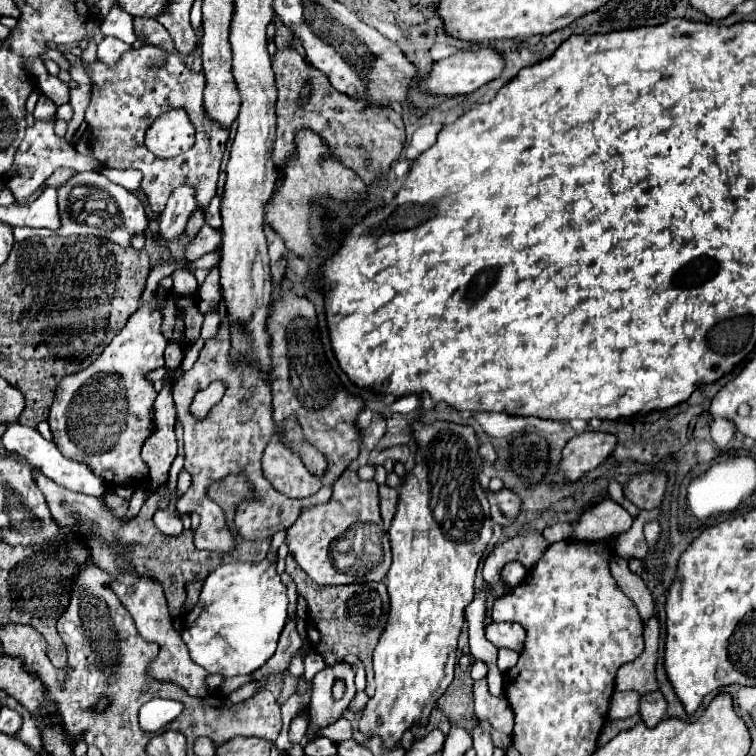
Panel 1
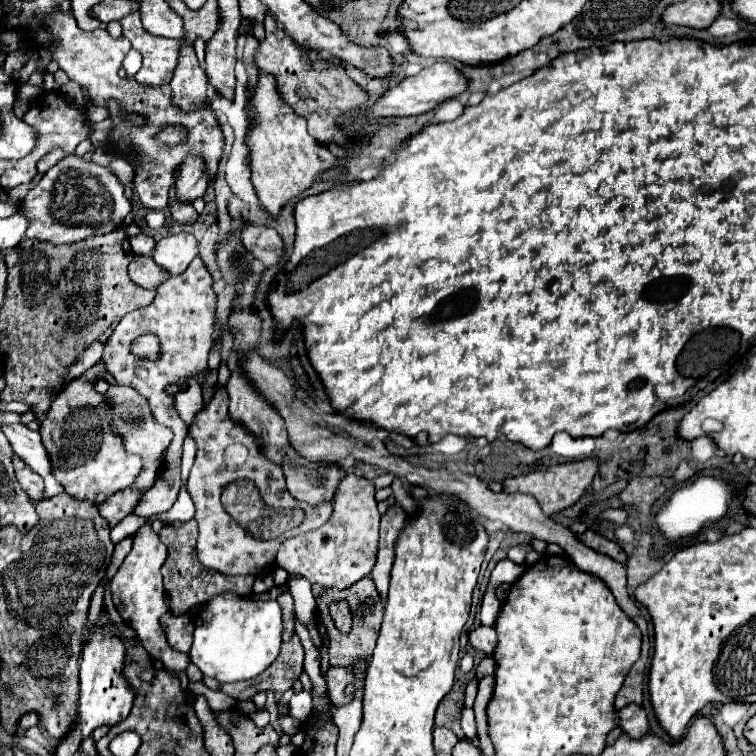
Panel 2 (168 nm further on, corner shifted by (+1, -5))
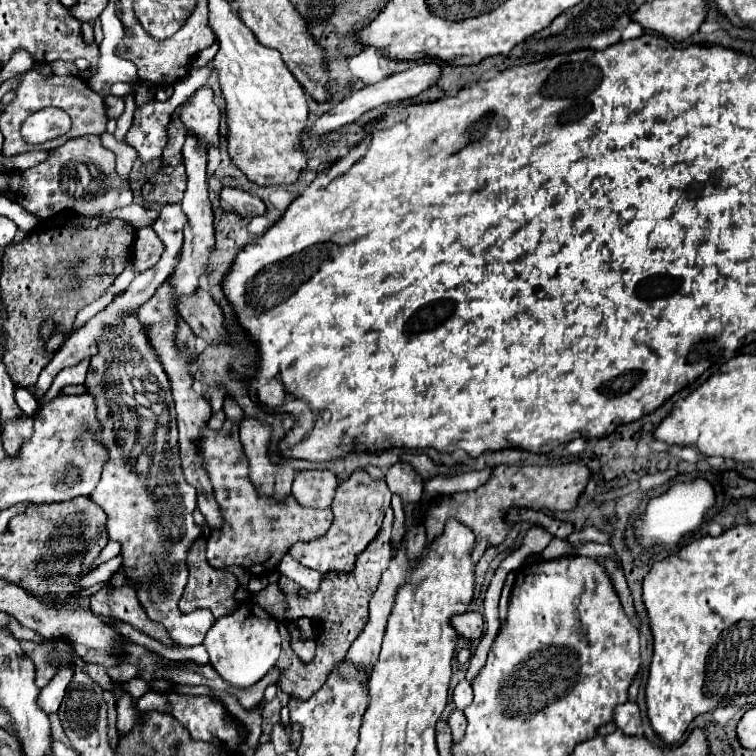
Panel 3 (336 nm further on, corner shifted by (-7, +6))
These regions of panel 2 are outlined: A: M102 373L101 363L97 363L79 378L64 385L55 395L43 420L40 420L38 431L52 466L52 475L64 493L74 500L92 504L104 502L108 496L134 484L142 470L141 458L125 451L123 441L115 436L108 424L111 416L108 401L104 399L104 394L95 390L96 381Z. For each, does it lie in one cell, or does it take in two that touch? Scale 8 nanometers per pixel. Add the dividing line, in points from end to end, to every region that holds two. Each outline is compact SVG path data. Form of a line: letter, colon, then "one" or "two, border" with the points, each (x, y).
A: one

